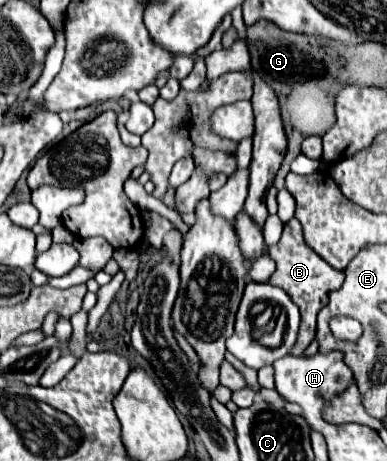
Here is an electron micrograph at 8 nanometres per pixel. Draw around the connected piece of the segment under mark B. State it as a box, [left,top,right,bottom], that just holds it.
[267,217,343,355]

